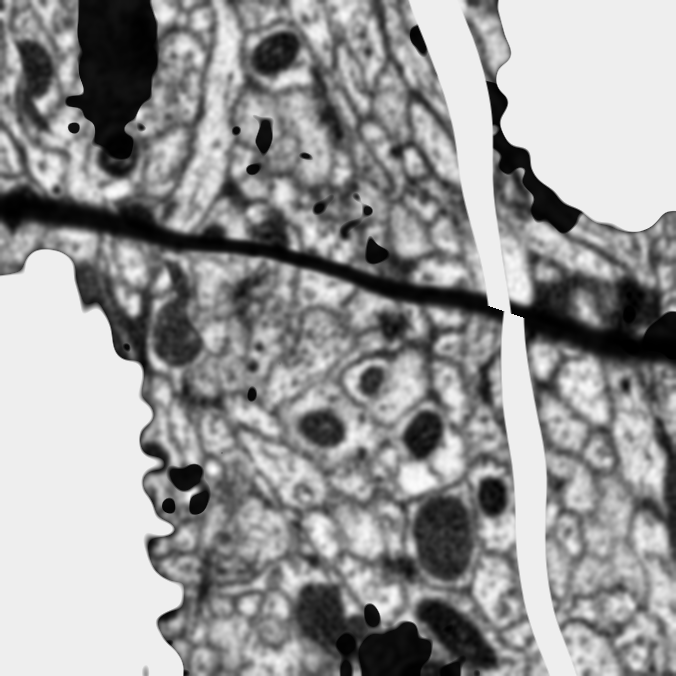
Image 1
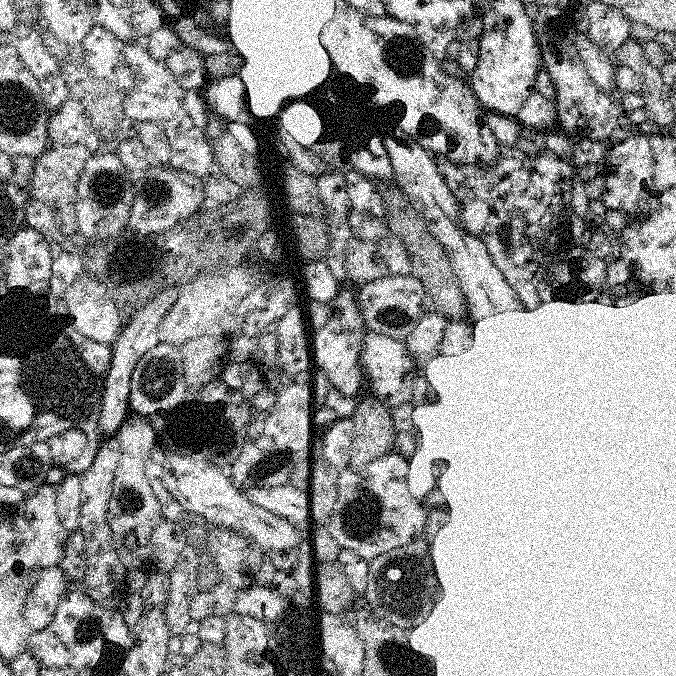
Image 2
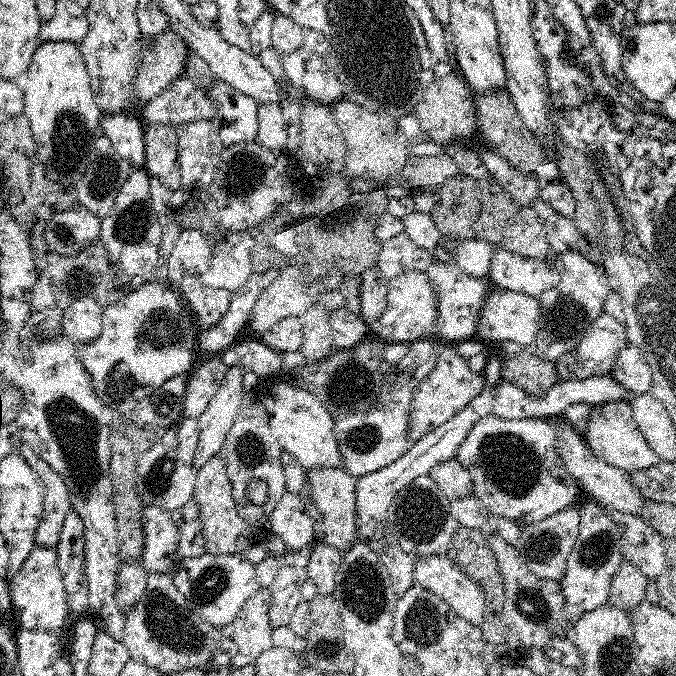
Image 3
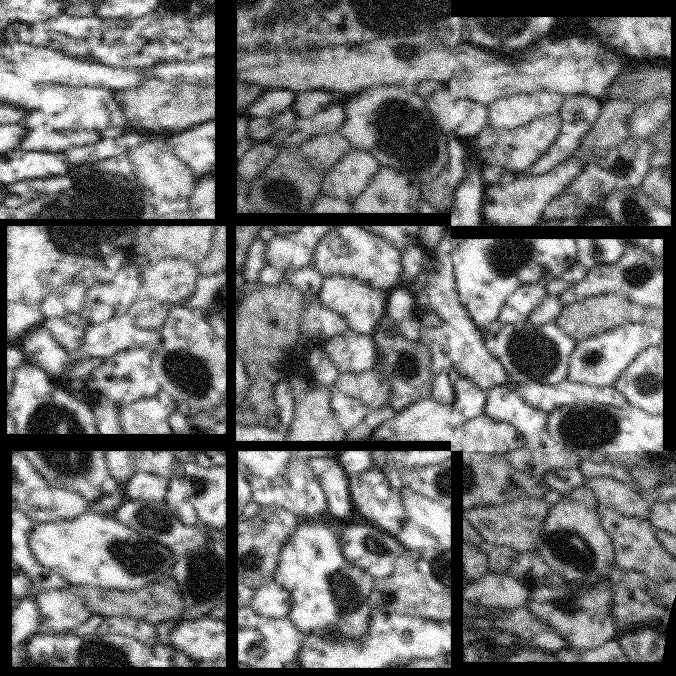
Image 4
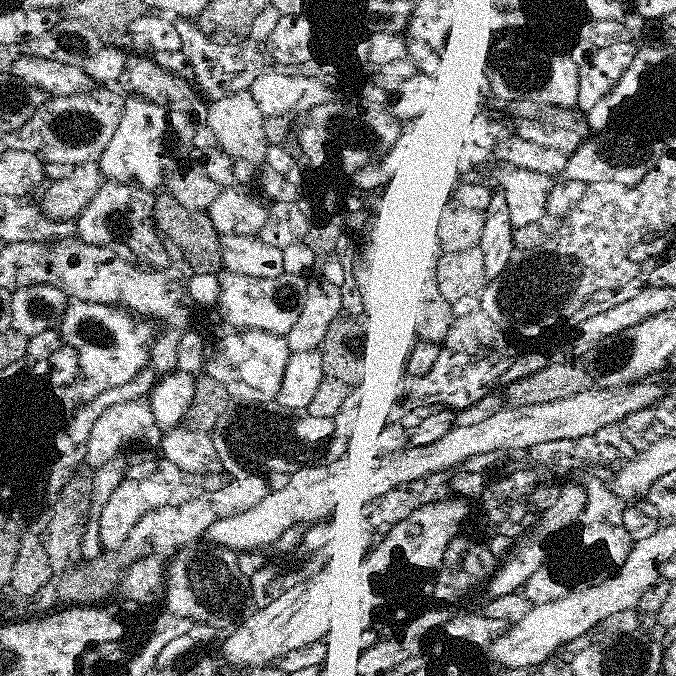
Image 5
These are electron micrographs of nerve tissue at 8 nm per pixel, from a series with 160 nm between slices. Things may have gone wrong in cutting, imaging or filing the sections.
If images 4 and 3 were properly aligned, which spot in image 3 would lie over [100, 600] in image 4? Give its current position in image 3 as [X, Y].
[20, 141]

